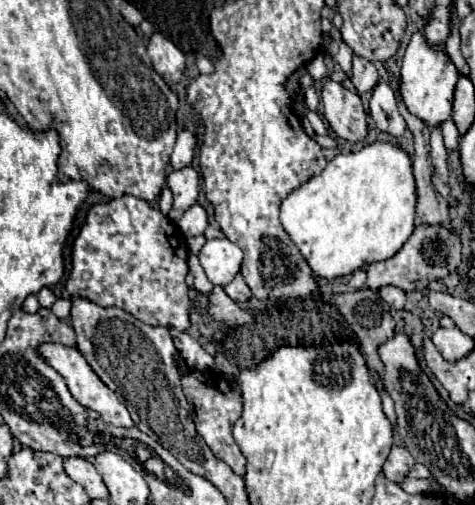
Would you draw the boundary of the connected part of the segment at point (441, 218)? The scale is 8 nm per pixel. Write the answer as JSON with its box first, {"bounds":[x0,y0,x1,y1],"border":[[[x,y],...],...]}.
{"bounds":[388,71,450,225],"border":[[[388,71],[388,81],[390,81],[390,87],[394,87],[394,93],[396,93],[396,101],[398,101],[400,113],[402,113],[402,117],[406,119],[406,125],[408,125],[408,129],[410,129],[412,135],[414,135],[414,163],[412,163],[412,167],[414,167],[416,195],[418,195],[418,203],[416,203],[416,221],[422,223],[422,225],[432,225],[432,223],[448,225],[448,223],[450,223],[450,217],[448,217],[448,201],[446,201],[442,195],[438,195],[438,191],[436,191],[434,185],[432,185],[432,171],[434,171],[432,161],[430,161],[430,131],[432,131],[432,127],[428,127],[422,119],[418,119],[416,115],[412,115],[412,113],[408,111],[408,107],[406,107],[404,101],[402,101],[402,93],[400,93],[400,89],[398,89],[398,87],[400,87],[400,81],[394,77],[392,71]]]}

